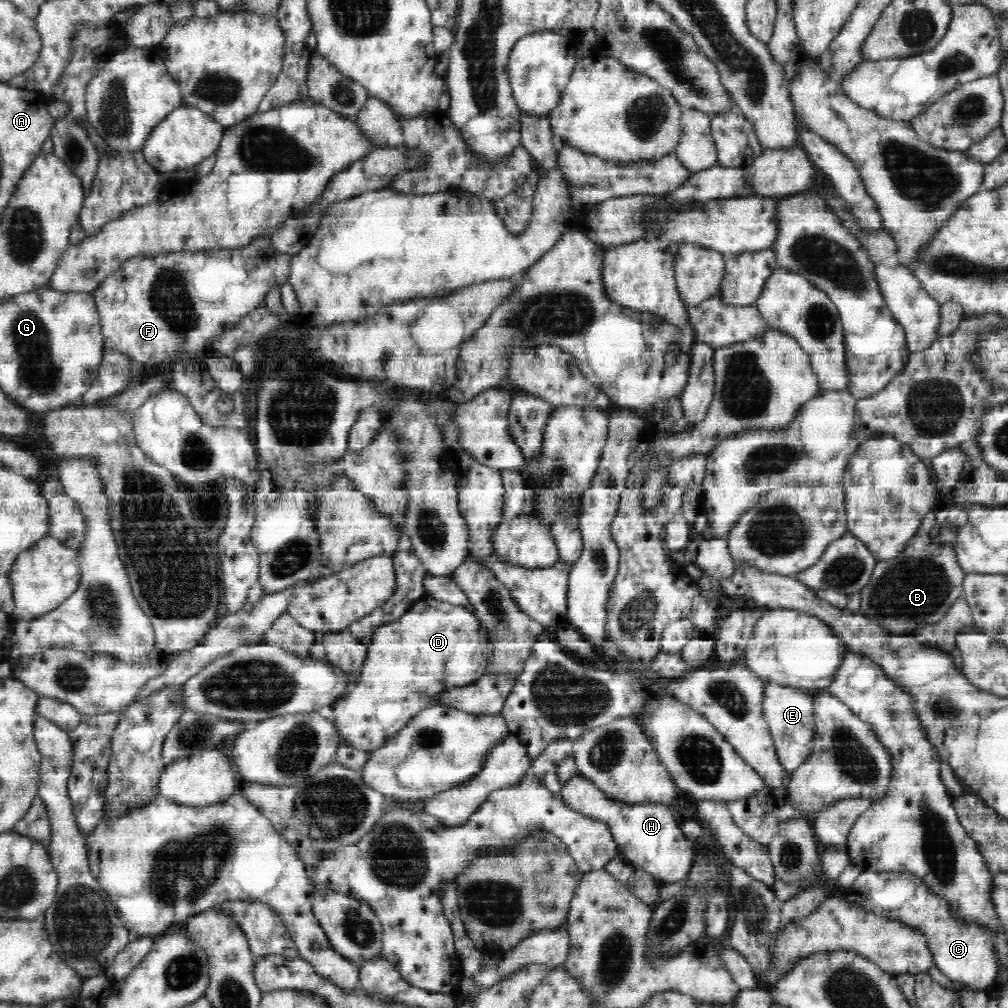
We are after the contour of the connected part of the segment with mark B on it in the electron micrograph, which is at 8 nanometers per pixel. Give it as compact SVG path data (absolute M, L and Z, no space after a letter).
M929 512L900 556L877 561L868 584L860 589L860 608L856 612L870 620L877 620L878 624L891 634L908 634L914 628L922 628L926 624L931 625L942 620L952 604L963 596L963 582L967 575L957 561L953 545L951 533L938 527L934 513Z

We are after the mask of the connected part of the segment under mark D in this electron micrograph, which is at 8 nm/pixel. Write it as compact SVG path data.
M428 594L420 597L398 619L378 627L367 646L367 658L357 683L331 710L333 725L348 746L358 750L376 750L426 707L439 704L439 696L454 687L467 687L484 676L491 662L491 642L471 606L453 605Z

